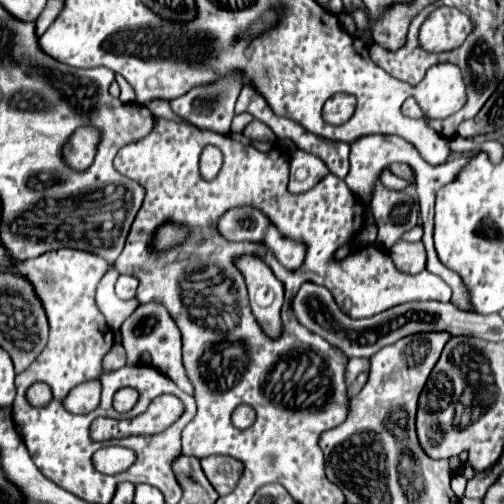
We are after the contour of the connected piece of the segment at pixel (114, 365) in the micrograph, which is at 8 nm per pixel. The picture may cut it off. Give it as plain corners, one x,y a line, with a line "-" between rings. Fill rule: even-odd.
115,344
111,350
109,350
109,354
105,356
105,368
109,370
117,370
117,368
121,368
121,366
125,366
125,348
121,346
121,344

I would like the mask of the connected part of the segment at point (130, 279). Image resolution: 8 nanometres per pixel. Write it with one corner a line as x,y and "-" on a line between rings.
121,274
117,284
115,284
115,292
121,300
131,300
135,296
135,290
139,286
139,280
135,276
129,276
129,274

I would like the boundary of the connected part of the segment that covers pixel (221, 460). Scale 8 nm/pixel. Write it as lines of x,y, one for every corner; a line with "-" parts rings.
207,456
201,460
201,468
219,496
229,494
243,474
243,464
229,456

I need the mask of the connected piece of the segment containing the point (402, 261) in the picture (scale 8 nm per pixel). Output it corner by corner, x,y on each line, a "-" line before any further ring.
399,240
391,250
389,256
393,258
393,250
395,250
395,266
405,272
405,274
417,274
421,270
425,270
425,248
423,242
405,242

